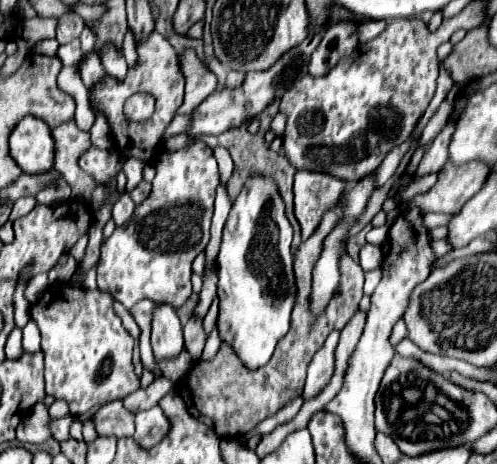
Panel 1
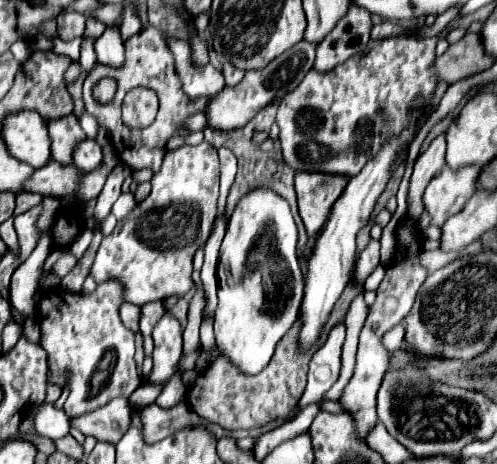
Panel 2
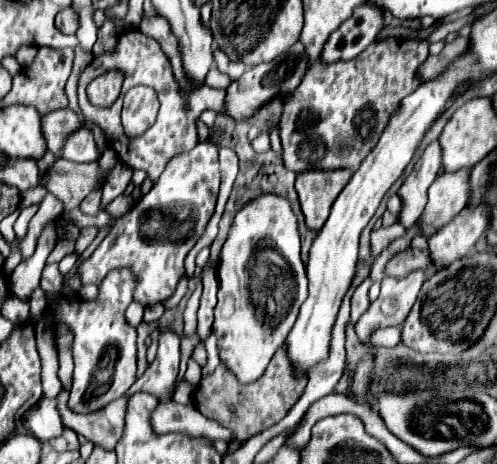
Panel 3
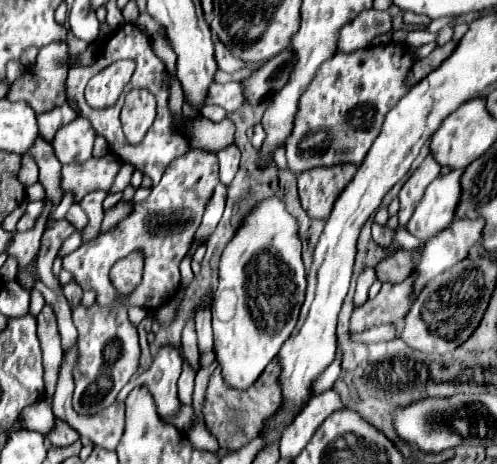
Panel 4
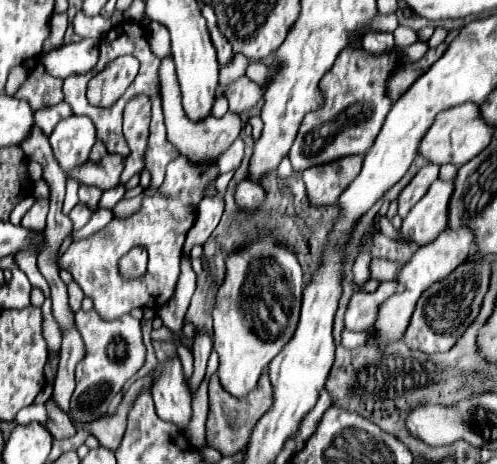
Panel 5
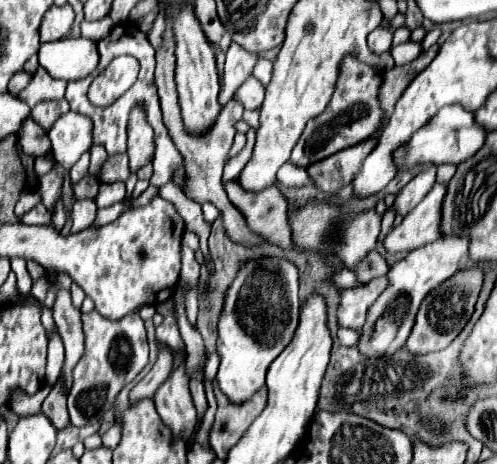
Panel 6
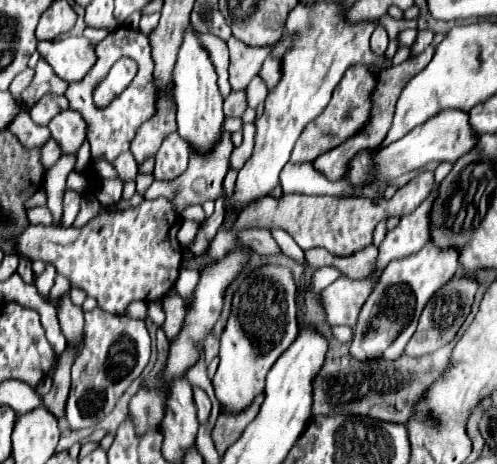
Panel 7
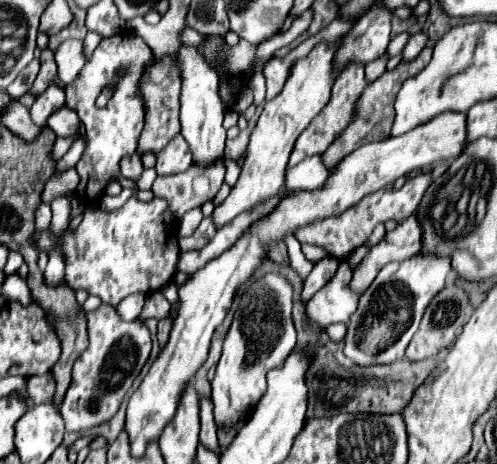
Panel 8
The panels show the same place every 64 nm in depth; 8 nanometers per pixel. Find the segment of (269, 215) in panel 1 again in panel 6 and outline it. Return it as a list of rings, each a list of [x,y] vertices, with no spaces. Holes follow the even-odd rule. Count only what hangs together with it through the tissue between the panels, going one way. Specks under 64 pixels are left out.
[[[264,258],[242,266],[226,292],[224,312],[218,324],[220,368],[216,382],[232,404],[250,400],[264,386],[268,366],[296,332],[298,314],[298,270],[294,264],[280,258]]]

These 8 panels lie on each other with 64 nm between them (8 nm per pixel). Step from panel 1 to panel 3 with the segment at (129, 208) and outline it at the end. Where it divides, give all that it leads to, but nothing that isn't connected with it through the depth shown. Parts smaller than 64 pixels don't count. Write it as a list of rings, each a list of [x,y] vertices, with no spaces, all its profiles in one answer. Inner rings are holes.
[[[118,196],[118,198],[114,198],[112,202],[108,202],[104,210],[106,210],[108,214],[122,216],[122,214],[124,214],[124,212],[128,212],[128,208],[132,208],[132,206],[134,206],[132,196]]]

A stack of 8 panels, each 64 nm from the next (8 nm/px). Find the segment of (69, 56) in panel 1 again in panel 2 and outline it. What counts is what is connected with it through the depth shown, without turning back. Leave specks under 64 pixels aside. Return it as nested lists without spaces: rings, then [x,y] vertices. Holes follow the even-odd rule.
[[[52,36],[50,42],[54,44],[54,52],[66,54],[66,56],[70,56],[74,62],[78,60],[78,56],[80,56],[80,42],[82,42],[82,40],[66,40],[66,42],[64,42],[60,36]]]

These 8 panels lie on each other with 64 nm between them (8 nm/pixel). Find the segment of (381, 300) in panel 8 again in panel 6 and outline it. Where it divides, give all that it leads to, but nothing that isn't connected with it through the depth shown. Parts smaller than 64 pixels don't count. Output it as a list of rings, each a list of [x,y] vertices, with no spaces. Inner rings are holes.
[[[438,238],[436,242],[416,248],[416,252],[410,252],[404,260],[390,266],[386,274],[390,284],[366,312],[366,322],[360,330],[360,340],[358,340],[360,354],[368,358],[372,356],[380,358],[384,354],[392,356],[394,352],[398,352],[406,344],[414,328],[422,300],[430,294],[430,290],[434,290],[436,286],[440,286],[458,272],[460,260],[466,256],[466,252],[468,252],[466,238]]]

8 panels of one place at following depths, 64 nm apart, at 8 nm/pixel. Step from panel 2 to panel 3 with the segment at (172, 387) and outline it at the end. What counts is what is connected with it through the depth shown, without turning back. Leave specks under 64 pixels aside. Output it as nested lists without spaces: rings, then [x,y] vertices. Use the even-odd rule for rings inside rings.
[[[196,334],[194,338],[186,338],[186,336],[184,336],[184,338],[181,339],[179,367],[180,376],[178,376],[176,380],[176,385],[183,379],[184,374],[187,370],[187,364],[190,359],[190,354],[192,354],[192,350],[194,350],[194,348],[196,348],[198,344],[200,344],[200,338],[198,338],[198,334]]]

